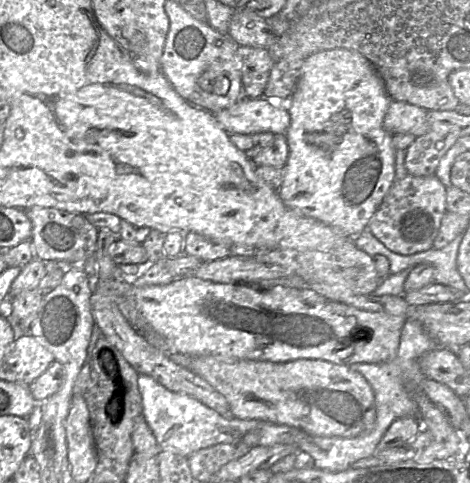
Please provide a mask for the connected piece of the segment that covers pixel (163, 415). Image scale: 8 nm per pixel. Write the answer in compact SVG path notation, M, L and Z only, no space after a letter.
M138 374L138 390L142 399L143 419L152 431L160 449L169 449L184 457L193 452L214 446L240 441L254 427L261 429L264 421L227 419L197 399L168 390L155 379Z

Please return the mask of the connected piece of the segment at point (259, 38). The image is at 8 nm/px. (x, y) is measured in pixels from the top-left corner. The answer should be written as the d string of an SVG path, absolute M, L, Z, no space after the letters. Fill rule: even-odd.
M245 9L235 10L228 34L240 46L269 49L278 40L266 20Z

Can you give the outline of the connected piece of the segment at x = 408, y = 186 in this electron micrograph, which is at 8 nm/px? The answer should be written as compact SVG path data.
M407 174L394 181L366 229L389 250L400 255L411 255L432 247L446 211L446 187L434 174Z

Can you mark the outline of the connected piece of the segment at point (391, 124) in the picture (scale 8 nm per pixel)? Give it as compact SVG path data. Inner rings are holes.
M391 100L383 119L383 128L390 134L425 134L429 128L427 110L403 101Z

